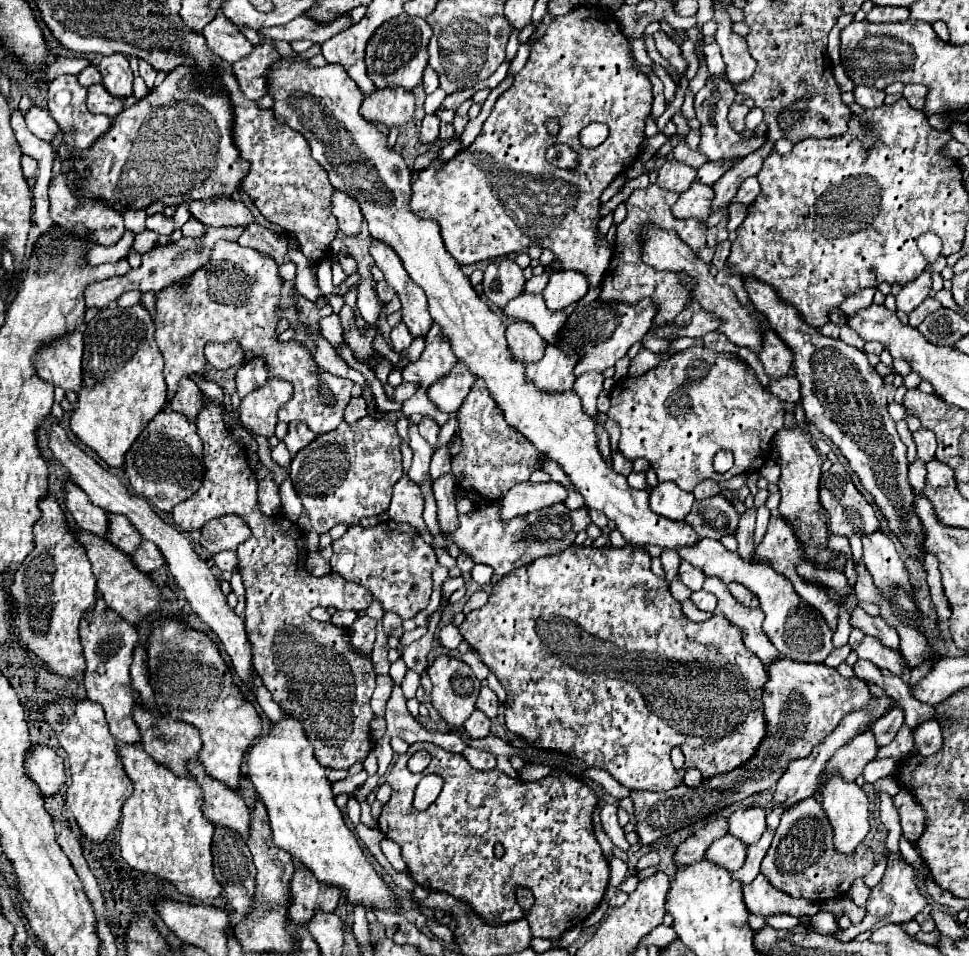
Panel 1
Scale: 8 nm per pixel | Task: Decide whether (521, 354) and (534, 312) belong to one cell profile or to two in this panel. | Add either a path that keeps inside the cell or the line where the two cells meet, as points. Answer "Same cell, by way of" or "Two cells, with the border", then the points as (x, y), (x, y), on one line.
Two cells, with the border (520, 321), (533, 324), (538, 334), (549, 345)

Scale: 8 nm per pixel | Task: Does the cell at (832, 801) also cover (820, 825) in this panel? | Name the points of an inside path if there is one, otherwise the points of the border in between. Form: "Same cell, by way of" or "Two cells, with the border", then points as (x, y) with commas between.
Two cells, with the border (820, 794), (823, 809), (826, 811), (830, 824), (832, 824), (834, 829), (834, 844), (836, 848), (842, 854), (852, 854), (864, 842)

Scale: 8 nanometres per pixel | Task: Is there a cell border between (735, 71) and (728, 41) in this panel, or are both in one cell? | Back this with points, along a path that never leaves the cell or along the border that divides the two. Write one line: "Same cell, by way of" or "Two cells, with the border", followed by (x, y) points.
Same cell, by way of (728, 56)

